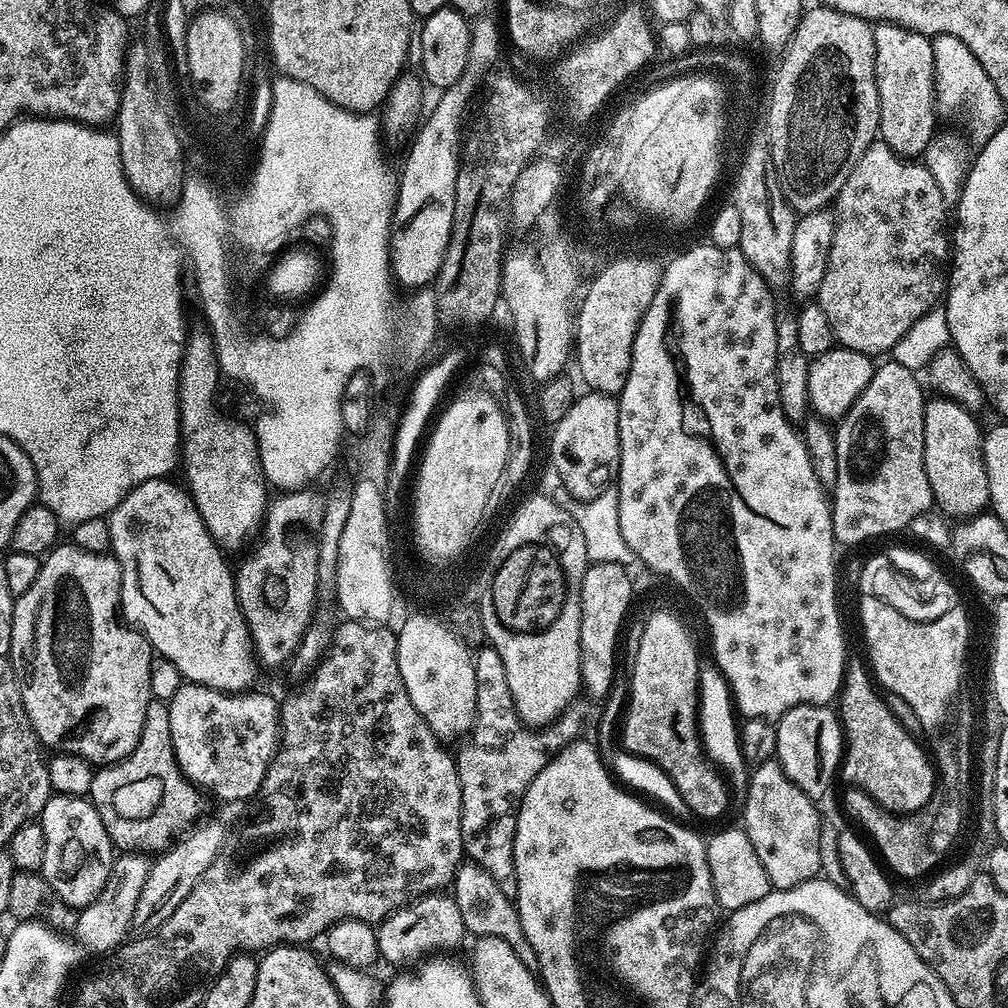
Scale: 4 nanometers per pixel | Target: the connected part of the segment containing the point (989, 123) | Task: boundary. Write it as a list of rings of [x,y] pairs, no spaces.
[[[938,36],[932,40],[934,70],[936,71],[936,111],[948,120],[957,120],[968,131],[976,146],[982,146],[1006,122],[1006,106],[994,82],[982,70],[978,58],[953,36]]]

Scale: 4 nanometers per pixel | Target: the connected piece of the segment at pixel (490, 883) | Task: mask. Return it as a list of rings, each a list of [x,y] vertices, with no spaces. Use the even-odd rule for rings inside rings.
[[[474,862],[461,863],[456,878],[450,885],[450,895],[455,900],[458,910],[462,910],[465,929],[484,928],[480,929],[483,935],[502,938],[506,946],[510,946],[510,950],[518,954],[518,958],[527,968],[538,969],[538,954],[534,954],[534,946],[530,946],[526,939],[526,930],[522,930],[522,918],[518,914],[513,897],[502,894],[498,882],[494,882],[494,878],[490,878],[490,874],[482,870],[482,866]]]

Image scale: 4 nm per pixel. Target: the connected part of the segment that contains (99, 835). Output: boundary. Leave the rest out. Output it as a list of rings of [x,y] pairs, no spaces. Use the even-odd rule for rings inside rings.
[[[53,794],[41,810],[38,823],[46,834],[46,862],[42,875],[50,886],[54,886],[62,902],[77,910],[85,908],[102,894],[114,859],[114,845],[106,826],[102,826],[98,810],[91,799],[83,796]]]

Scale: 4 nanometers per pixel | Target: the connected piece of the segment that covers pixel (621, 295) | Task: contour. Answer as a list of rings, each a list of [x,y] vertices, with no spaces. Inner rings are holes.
[[[643,255],[622,258],[623,264],[609,268],[592,288],[588,303],[574,316],[574,364],[580,367],[580,376],[594,392],[619,397],[630,374],[630,362],[634,350],[634,338],[638,326],[654,302],[654,294],[660,285],[661,265],[644,260]]]

